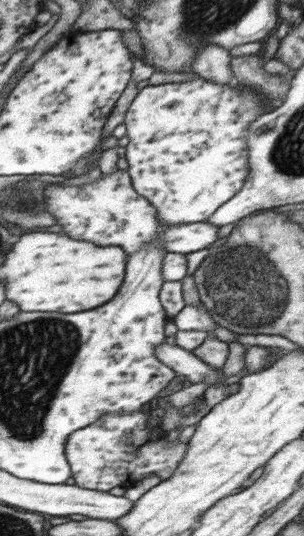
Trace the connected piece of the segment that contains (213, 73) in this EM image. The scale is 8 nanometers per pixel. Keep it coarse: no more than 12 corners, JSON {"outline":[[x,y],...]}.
{"outline":[[210,44],[195,55],[192,71],[228,85],[234,76],[229,52]]}

